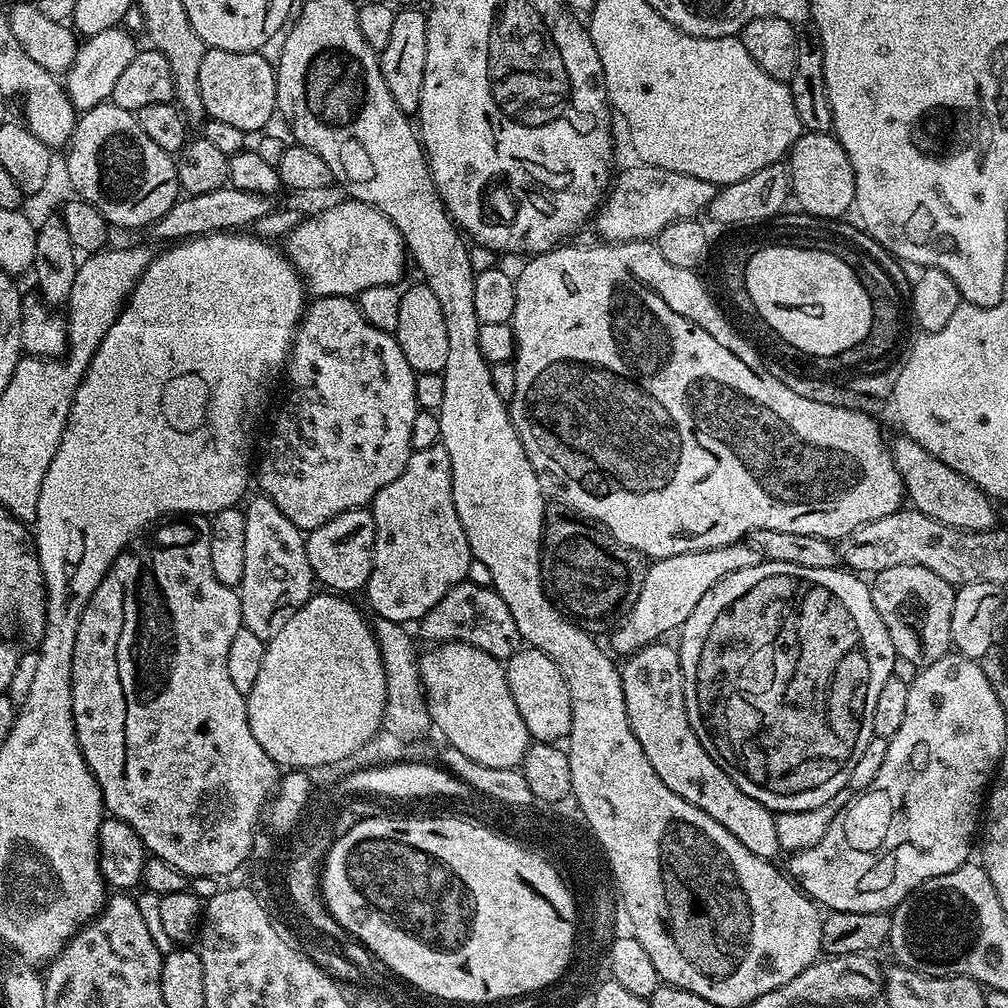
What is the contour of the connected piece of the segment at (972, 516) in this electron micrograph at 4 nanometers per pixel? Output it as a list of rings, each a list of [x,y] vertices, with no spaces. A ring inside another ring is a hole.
[[[903,434],[897,436],[896,441],[894,439],[891,441],[890,447],[911,507],[946,526],[954,526],[962,530],[985,532],[997,527],[997,505],[991,496],[987,496],[974,482],[970,482],[962,474],[958,474],[958,470],[950,470],[950,466],[946,466],[946,462],[934,458],[934,454],[930,454],[930,450],[918,446],[918,442],[914,442],[914,438]]]

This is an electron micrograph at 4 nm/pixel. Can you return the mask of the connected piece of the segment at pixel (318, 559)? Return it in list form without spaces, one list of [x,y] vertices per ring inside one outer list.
[[[367,507],[338,514],[330,522],[307,533],[306,554],[313,577],[336,594],[352,594],[348,592],[367,589],[375,537],[374,518]]]

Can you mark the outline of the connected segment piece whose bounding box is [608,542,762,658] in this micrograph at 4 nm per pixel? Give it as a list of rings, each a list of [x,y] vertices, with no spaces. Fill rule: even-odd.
[[[737,542],[710,551],[687,552],[653,561],[648,567],[635,606],[624,617],[622,623],[611,631],[609,649],[617,657],[626,658],[646,645],[665,637],[662,635],[672,631],[675,633],[683,627],[707,590],[712,589],[726,574],[748,569],[752,565],[761,563],[761,560],[762,557],[747,543]]]

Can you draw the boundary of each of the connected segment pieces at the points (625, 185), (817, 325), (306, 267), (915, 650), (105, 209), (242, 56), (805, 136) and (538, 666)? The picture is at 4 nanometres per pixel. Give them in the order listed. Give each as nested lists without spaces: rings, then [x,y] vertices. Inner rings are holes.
[[[636,162],[633,168],[615,177],[610,195],[595,213],[596,228],[608,242],[625,240],[651,240],[670,222],[691,220],[707,213],[710,202],[715,198],[717,185],[690,174],[678,174],[674,170],[662,170],[653,164]],[[701,212],[701,214],[699,213]]]
[[[786,245],[760,246],[749,257],[749,265],[745,267],[748,279],[742,284],[750,292],[754,306],[764,311],[764,317],[772,320],[779,339],[790,347],[805,352],[808,358],[815,358],[819,352],[836,352],[836,348],[848,348],[852,340],[860,340],[864,336],[864,328],[868,328],[868,300],[864,292],[860,292],[861,283],[855,277],[854,270],[832,253],[824,253],[820,249],[789,248]]]
[[[344,198],[341,204],[332,204],[329,208],[321,210],[317,216],[306,216],[301,219],[298,226],[294,226],[294,230],[290,230],[286,239],[282,244],[282,251],[285,256],[288,257],[290,263],[299,272],[301,280],[304,281],[307,291],[311,293],[313,297],[317,296],[351,296],[353,298],[359,297],[362,290],[370,290],[370,286],[386,286],[387,284],[399,285],[400,279],[404,276],[404,260],[406,264],[406,249],[404,246],[404,240],[400,237],[400,231],[394,226],[394,222],[390,222],[390,218],[386,218],[386,214],[382,214],[374,206],[369,204],[363,204],[361,200],[354,200],[351,198]]]
[[[911,564],[890,566],[890,570],[875,573],[871,577],[870,587],[874,610],[878,610],[897,656],[923,666],[949,655],[952,648],[950,614],[954,610],[956,597],[956,588],[953,585],[938,578],[934,570]]]
[[[105,102],[79,113],[68,152],[68,180],[77,197],[93,204],[109,225],[147,229],[181,199],[173,153],[161,150],[138,126],[136,113]]]
[[[208,48],[198,70],[198,90],[202,90],[202,106],[211,119],[226,122],[245,134],[259,133],[277,115],[276,69],[263,51],[235,52]]]
[[[805,131],[792,145],[786,157],[786,167],[794,189],[794,200],[801,204],[800,208],[808,216],[840,216],[855,205],[854,166],[850,166],[850,158],[835,135]]]
[[[524,646],[507,660],[506,671],[514,706],[518,706],[522,722],[526,722],[529,737],[536,742],[563,741],[572,729],[572,703],[562,670],[544,652]]]

